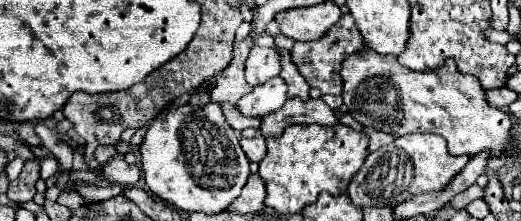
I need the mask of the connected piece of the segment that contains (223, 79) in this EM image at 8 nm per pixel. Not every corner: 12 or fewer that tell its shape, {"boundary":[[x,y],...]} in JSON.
{"boundary":[[247,37],[233,51],[233,61],[217,75],[211,103],[237,101],[251,91],[245,59],[253,47]]}

